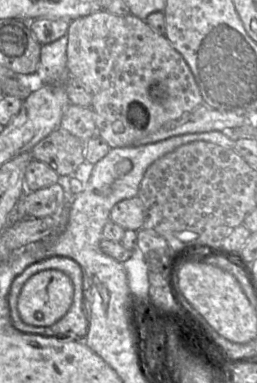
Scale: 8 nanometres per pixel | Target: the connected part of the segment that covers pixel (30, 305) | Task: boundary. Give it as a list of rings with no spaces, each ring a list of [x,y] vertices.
[[[56,269],[42,270],[22,287],[17,310],[25,324],[49,327],[68,312],[73,295],[72,281],[65,273]]]

